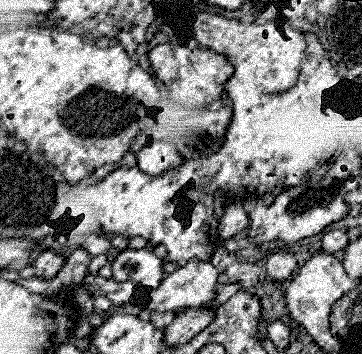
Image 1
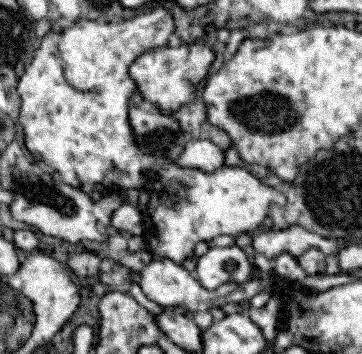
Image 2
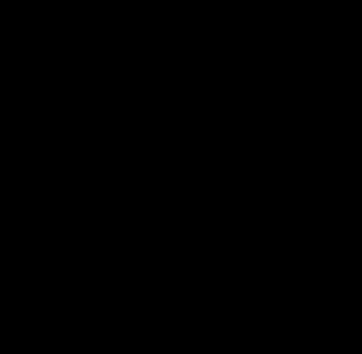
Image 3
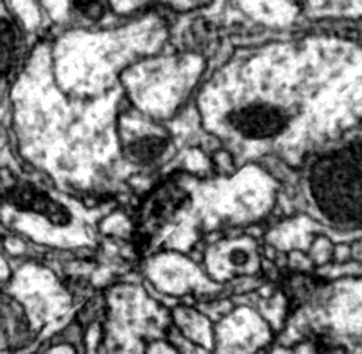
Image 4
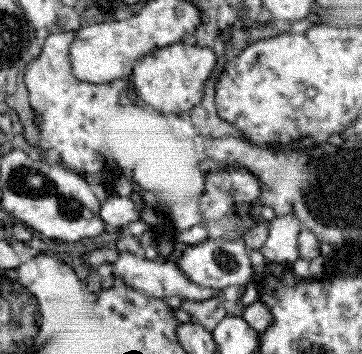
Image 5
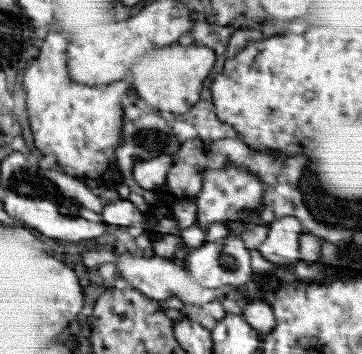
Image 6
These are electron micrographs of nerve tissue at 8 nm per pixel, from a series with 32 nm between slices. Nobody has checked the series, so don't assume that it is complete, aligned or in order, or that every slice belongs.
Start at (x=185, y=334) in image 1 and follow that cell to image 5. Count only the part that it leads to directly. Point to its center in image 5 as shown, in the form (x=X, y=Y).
(x=198, y=343)

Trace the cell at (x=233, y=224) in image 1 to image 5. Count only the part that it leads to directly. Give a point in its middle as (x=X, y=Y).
(x=118, y=212)

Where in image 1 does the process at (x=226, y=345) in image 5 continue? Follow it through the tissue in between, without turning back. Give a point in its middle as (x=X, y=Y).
(x=133, y=345)

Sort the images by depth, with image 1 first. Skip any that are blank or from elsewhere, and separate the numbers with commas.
1, 2, 4, 6, 5

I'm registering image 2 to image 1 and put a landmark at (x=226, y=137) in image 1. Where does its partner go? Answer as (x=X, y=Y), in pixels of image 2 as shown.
(x=135, y=137)

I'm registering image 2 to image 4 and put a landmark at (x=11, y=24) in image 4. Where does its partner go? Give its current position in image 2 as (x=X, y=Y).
(x=20, y=16)

